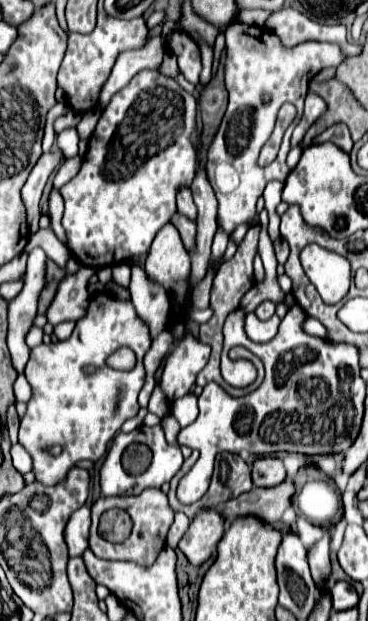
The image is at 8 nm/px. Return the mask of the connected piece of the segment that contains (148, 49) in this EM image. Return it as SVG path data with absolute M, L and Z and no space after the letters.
M160 35L150 39L142 49L124 51L118 57L108 81L104 83L104 87L100 91L98 107L104 109L110 103L110 97L116 91L120 91L138 71L142 71L142 69L158 69L162 65L162 59L164 59L164 49L162 49L162 43L160 43Z

